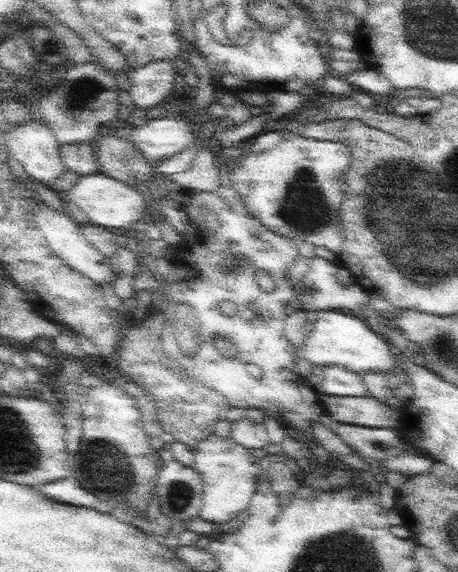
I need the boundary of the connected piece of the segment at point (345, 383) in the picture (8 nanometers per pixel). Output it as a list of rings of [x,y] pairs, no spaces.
[[[330,365],[323,368],[319,391],[332,396],[345,397],[365,397],[369,394],[363,375],[348,370],[342,365]]]

